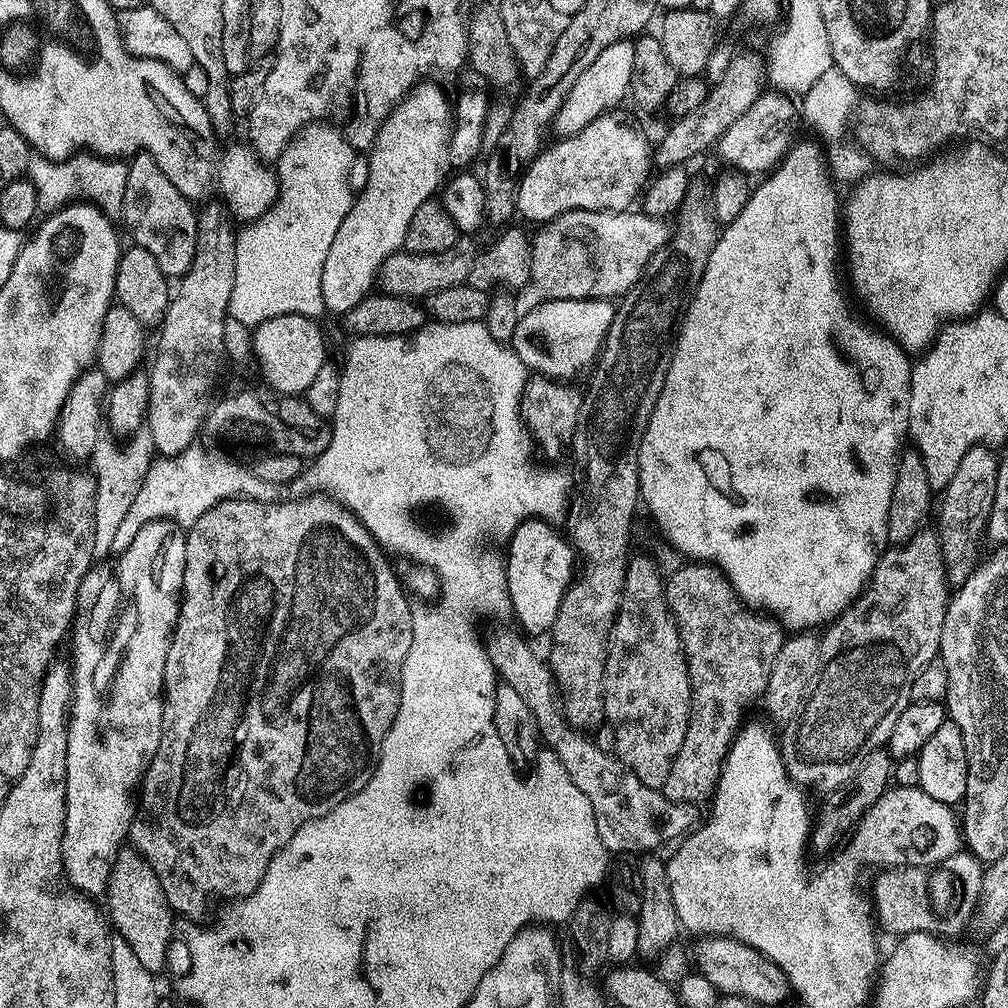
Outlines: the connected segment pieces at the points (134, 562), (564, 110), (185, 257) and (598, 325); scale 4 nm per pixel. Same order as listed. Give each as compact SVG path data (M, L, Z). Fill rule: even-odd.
M156 520L152 521L148 525L144 526L134 542L130 545L130 548L123 553L116 561L116 572L96 572L97 570L89 571L88 577L82 582L80 587L80 599L78 601L78 628L80 624L80 633L76 636L76 664L74 660L74 699L70 709L70 719L68 721L68 753L66 754L66 802L64 803L64 833L62 834L62 846L60 847L60 856L64 860L64 875L70 881L73 888L81 890L89 897L96 898L96 895L105 891L108 879L112 873L112 867L116 861L116 856L120 852L121 848L125 847L128 840L128 831L132 825L132 818L134 815L134 793L137 791L138 785L144 779L144 771L147 770L148 764L154 757L156 757L156 751L160 745L160 739L162 738L162 714L164 713L164 671L166 670L166 654L170 650L170 642L172 641L171 634L172 629L176 627L176 619L180 613L180 602L182 599L182 593L184 591L184 567L186 566L186 546L184 545L185 533L182 528L173 523L172 521Z
M619 40L618 43L602 50L594 62L582 72L556 115L554 124L560 133L572 135L582 131L594 118L609 113L623 98L625 100L629 95L631 67L634 66L633 46L633 41Z
M147 154L131 157L126 174L126 198L122 198L120 216L132 235L131 243L138 248L150 250L154 262L169 278L181 278L194 262L198 219L193 203L176 189L174 184L158 170L158 162Z
M547 298L541 299L541 304L537 308L532 308L524 317L517 319L515 321L514 327L512 329L512 338L510 341L510 347L513 352L516 353L516 357L520 359L521 365L525 369L531 370L533 373L547 377L549 380L555 380L557 382L568 382L571 381L571 376L576 376L579 374L583 368L591 369L593 367L594 361L600 355L600 349L606 338L606 334L610 330L612 325L612 313L614 311L614 304L612 300L549 300Z

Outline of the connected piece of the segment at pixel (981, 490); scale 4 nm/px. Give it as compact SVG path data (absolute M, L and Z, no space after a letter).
M983 443L975 444L970 450L966 450L966 454L960 456L958 470L952 472L950 482L942 490L941 496L944 497L941 500L939 497L938 500L938 508L940 504L938 535L944 567L948 570L948 582L952 586L966 583L981 559L980 536L982 540L988 526L988 516L994 506L994 494L1000 473L1000 460L991 451L995 452Z

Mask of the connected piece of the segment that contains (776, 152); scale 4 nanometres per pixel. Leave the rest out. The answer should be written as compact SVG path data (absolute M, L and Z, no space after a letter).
M769 93L759 95L754 106L750 106L750 110L746 110L746 114L742 114L742 118L738 118L738 122L734 122L734 126L730 126L726 134L722 134L722 138L715 146L715 155L720 155L721 162L729 164L732 167L729 169L737 173L767 173L783 159L793 139L792 104L788 101L791 99L784 94Z

